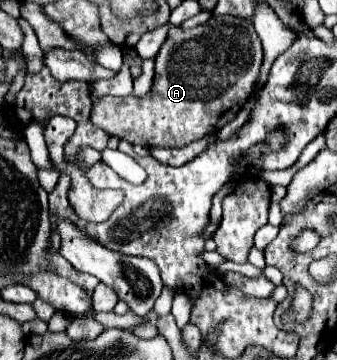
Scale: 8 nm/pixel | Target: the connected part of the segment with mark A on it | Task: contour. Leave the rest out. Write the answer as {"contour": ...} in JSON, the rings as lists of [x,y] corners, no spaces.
{"contour":[[[217,16],[217,20],[211,18],[205,24],[195,28],[171,26],[167,40],[163,42],[155,60],[155,80],[153,80],[151,92],[141,98],[103,96],[93,102],[91,122],[101,130],[105,130],[107,134],[123,138],[137,146],[183,148],[185,144],[201,140],[209,134],[215,134],[219,128],[223,128],[225,114],[227,114],[227,122],[231,122],[237,116],[237,112],[243,108],[243,104],[251,98],[255,90],[261,64],[263,64],[261,40],[251,20],[237,18],[237,16]]]}

